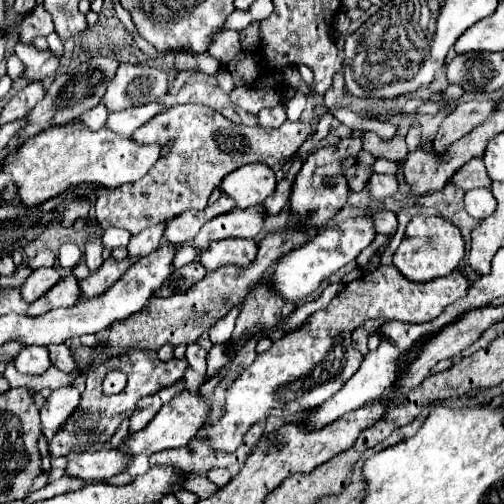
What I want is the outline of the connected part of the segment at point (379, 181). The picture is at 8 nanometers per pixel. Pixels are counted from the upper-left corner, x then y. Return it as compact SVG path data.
M372 174L372 178L368 180L368 186L370 186L370 194L378 200L394 196L398 190L398 182L394 174Z

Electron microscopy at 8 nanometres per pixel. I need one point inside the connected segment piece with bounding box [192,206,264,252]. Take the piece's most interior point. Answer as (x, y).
(238, 223)

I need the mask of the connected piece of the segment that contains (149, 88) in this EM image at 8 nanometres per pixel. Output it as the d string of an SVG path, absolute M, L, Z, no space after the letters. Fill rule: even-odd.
M120 64L114 80L108 84L102 104L108 112L126 110L156 102L168 94L168 76L164 70L140 64Z

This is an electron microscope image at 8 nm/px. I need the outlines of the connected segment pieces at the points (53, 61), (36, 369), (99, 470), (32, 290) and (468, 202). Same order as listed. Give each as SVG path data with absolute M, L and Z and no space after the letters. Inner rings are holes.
M22 42L16 44L16 56L24 64L22 76L28 82L44 80L44 78L52 76L60 64L60 60L56 56L52 56L50 50L38 50L38 48L34 48L30 44L22 44Z
M26 346L16 356L16 370L20 374L44 374L50 368L46 346Z
M102 448L98 452L72 452L68 456L66 472L72 476L80 476L84 480L102 480L124 472L130 462L132 454L128 454L122 448Z
M38 268L30 274L30 278L22 284L22 298L26 302L34 302L42 294L46 294L56 282L60 282L60 274L54 268Z
M476 188L464 194L464 210L478 220L484 220L486 216L490 216L494 208L496 208L496 200L488 188Z

